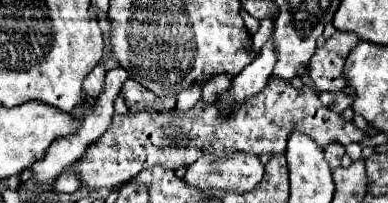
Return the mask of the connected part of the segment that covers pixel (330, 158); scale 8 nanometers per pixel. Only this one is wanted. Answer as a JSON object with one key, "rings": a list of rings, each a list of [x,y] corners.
{"rings":[[[331,143],[331,145],[327,145],[323,149],[323,153],[325,153],[325,159],[327,159],[331,171],[335,171],[339,167],[339,163],[341,163],[341,157],[345,155],[345,147],[339,145],[339,143]]]}

